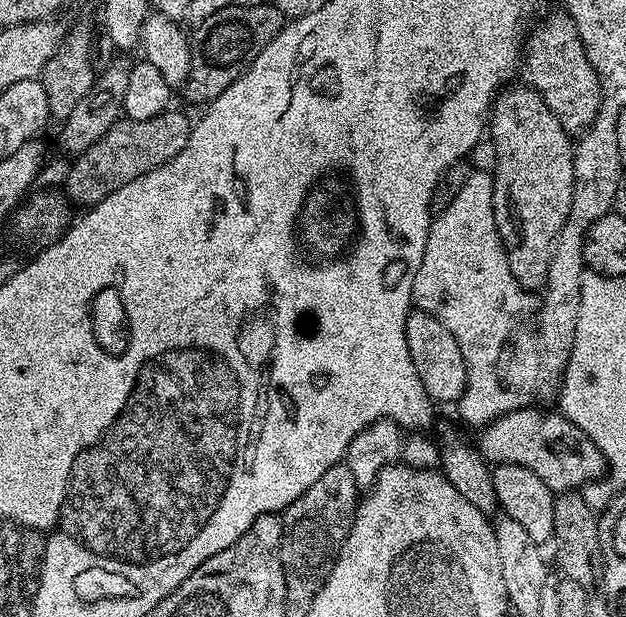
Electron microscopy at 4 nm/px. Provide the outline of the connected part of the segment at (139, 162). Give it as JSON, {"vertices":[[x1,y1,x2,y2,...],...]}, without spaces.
{"vertices":[[173,108,148,119,120,118,88,151,81,153,66,176,67,199,80,208,91,208,103,201,108,193,144,174,158,169,164,162,180,154,188,144,193,128,190,118]]}

